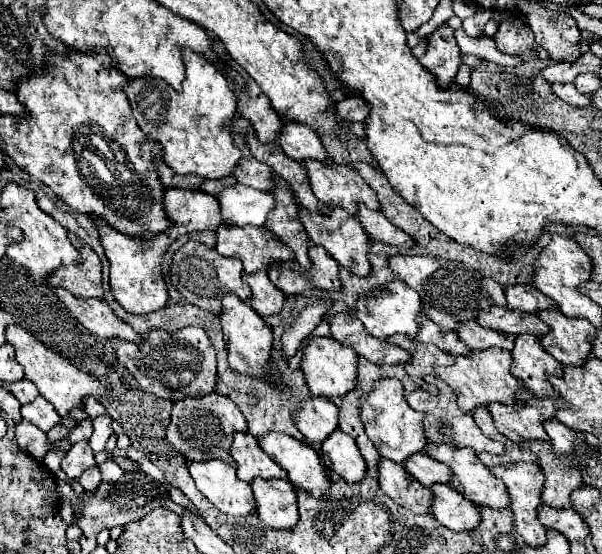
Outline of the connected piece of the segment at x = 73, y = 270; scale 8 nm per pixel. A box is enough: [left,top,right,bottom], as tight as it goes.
[49,245,103,299]

